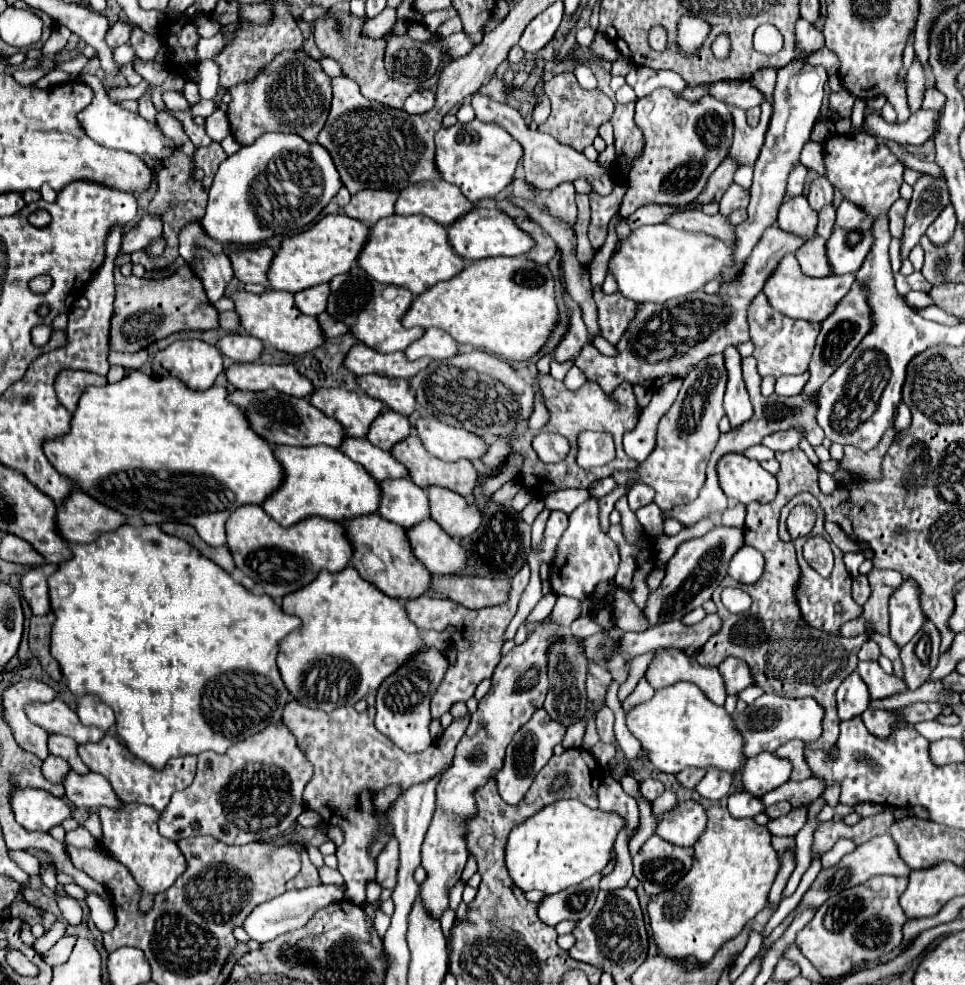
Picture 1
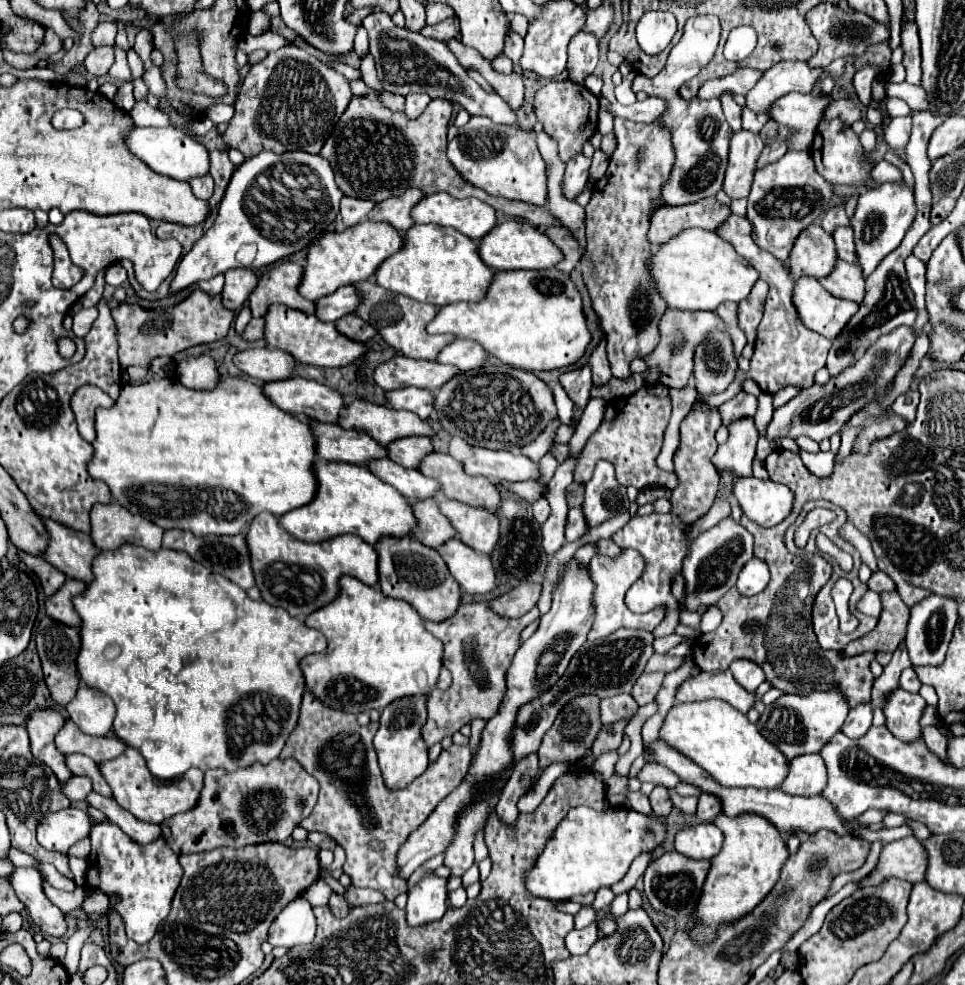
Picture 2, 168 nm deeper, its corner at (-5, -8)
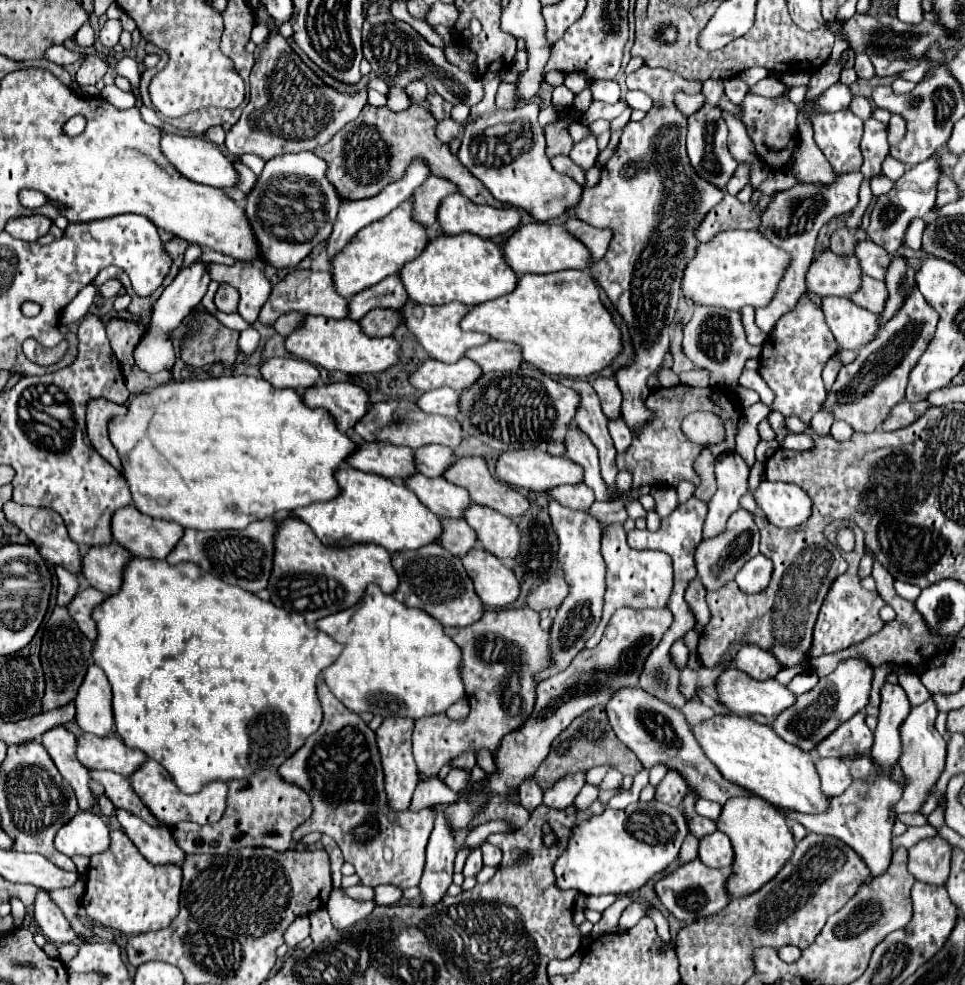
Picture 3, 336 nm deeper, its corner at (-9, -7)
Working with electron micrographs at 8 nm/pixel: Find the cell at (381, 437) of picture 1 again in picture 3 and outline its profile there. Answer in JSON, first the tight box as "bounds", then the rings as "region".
{"bounds":[416,445,454,477],"region":[[[426,445],[416,451],[418,471],[426,477],[442,477],[454,459],[454,451],[446,445]]]}

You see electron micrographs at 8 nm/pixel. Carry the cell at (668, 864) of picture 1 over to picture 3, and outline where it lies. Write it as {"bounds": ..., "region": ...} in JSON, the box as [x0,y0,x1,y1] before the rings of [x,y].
{"bounds":[656,859,732,923],"region":[[[694,859],[690,863],[680,865],[676,871],[666,875],[664,879],[660,879],[656,883],[656,893],[658,893],[660,901],[666,905],[666,909],[676,919],[692,923],[696,919],[702,919],[702,917],[722,911],[730,903],[730,893],[726,889],[726,881],[730,875],[732,875],[730,867],[712,869],[712,867],[706,867],[700,859]]]}

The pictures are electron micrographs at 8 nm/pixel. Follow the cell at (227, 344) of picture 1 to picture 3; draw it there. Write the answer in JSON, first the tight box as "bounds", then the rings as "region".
{"bounds":[262,357,320,393],"region":[[[274,357],[262,365],[262,377],[274,387],[290,387],[304,393],[304,389],[310,389],[310,385],[314,387],[318,383],[320,373],[308,361],[292,357]]]}

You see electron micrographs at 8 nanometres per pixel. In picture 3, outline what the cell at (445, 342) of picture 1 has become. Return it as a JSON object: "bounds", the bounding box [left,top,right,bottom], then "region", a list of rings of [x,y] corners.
{"bounds":[466,339,524,373],"region":[[[490,339],[486,345],[470,349],[466,357],[478,363],[484,373],[512,371],[524,363],[522,351],[516,343],[504,343],[504,341],[494,341],[494,339]]]}

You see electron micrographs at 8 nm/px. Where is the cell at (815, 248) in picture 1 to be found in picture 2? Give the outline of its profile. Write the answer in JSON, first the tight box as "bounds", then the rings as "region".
{"bounds":[818,260,864,302],"region":[[[838,260],[838,264],[834,264],[834,272],[830,272],[830,276],[824,276],[818,282],[838,298],[848,298],[854,302],[862,302],[864,298],[862,270],[844,260]]]}

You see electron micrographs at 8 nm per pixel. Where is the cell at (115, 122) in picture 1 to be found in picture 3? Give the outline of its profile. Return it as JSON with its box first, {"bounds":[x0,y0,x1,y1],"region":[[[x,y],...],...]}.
{"bounds":[160,135,240,189],"region":[[[164,135],[160,147],[162,147],[162,153],[166,155],[166,159],[174,167],[178,167],[178,171],[190,181],[210,185],[210,187],[218,187],[218,189],[234,189],[240,183],[238,171],[234,171],[234,163],[228,157],[224,157],[222,151],[214,143],[208,143],[208,141],[200,139],[200,137]]]}

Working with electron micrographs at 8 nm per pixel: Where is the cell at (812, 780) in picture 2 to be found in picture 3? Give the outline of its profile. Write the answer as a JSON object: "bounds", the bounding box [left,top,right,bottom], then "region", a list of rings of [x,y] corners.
{"bounds":[816,759,852,795],"region":[[[818,759],[816,761],[820,779],[822,779],[822,791],[826,791],[826,795],[842,795],[846,791],[846,787],[852,785],[852,775],[848,765],[842,759]]]}

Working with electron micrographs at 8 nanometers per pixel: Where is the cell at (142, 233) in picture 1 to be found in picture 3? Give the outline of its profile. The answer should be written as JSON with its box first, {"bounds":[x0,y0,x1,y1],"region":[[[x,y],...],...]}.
{"bounds":[100,279,122,299],"region":[[[110,279],[110,281],[106,281],[106,283],[100,287],[100,293],[102,293],[104,299],[116,297],[116,295],[120,295],[120,291],[122,291],[122,285],[120,285],[120,281],[116,281],[116,279]]]}

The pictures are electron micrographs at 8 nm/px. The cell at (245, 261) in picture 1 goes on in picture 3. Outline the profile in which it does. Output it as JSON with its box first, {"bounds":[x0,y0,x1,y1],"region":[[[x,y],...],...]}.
{"bounds":[258,271,348,327],"region":[[[294,271],[290,273],[284,281],[280,281],[278,285],[274,285],[270,299],[266,301],[266,305],[260,311],[258,321],[266,327],[272,327],[274,321],[290,311],[302,311],[306,315],[322,315],[322,317],[330,317],[330,319],[346,319],[346,311],[348,311],[348,299],[344,299],[342,295],[338,295],[334,291],[334,283],[330,279],[330,273],[320,273],[320,271]]]}

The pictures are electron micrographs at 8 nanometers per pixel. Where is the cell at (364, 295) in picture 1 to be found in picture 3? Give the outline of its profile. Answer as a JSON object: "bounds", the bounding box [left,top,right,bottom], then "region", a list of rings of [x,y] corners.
{"bounds":[400,303,490,363],"region":[[[408,303],[400,313],[404,315],[404,321],[408,323],[408,329],[418,337],[422,347],[428,351],[432,359],[438,359],[442,363],[456,363],[466,355],[470,347],[478,347],[486,341],[490,341],[488,335],[482,333],[466,333],[460,329],[460,321],[468,315],[468,307],[462,303],[448,303],[440,307],[430,307],[430,305],[418,305],[418,303]]]}

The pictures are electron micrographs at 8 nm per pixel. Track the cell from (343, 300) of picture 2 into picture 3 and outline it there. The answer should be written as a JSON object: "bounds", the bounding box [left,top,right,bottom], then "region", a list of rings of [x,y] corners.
{"bounds":[350,275,410,321],"region":[[[390,275],[382,279],[378,285],[368,287],[366,291],[354,295],[350,299],[350,319],[360,321],[368,311],[378,307],[402,309],[402,303],[408,303],[410,297],[400,281],[400,275]]]}

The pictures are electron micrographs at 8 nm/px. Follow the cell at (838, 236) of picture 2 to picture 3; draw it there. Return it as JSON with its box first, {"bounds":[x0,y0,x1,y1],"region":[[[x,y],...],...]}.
{"bounds":[856,241,892,281],"region":[[[862,241],[856,245],[856,257],[860,259],[864,275],[870,275],[878,281],[884,281],[886,267],[890,265],[892,257],[886,255],[886,251],[882,247],[878,247],[872,241]]]}

